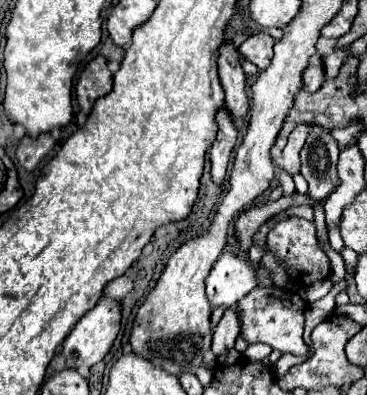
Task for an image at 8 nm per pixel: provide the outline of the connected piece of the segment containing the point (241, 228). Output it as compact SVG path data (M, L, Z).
M290 195L290 197L280 197L278 201L272 201L272 203L264 203L264 205L256 205L248 211L244 211L238 221L236 221L236 235L240 239L240 245L242 245L242 251L248 253L248 247L250 247L250 241L254 237L254 233L268 221L274 217L274 213L280 213L284 209L290 209L294 205L312 205L314 201L308 197L308 195Z

